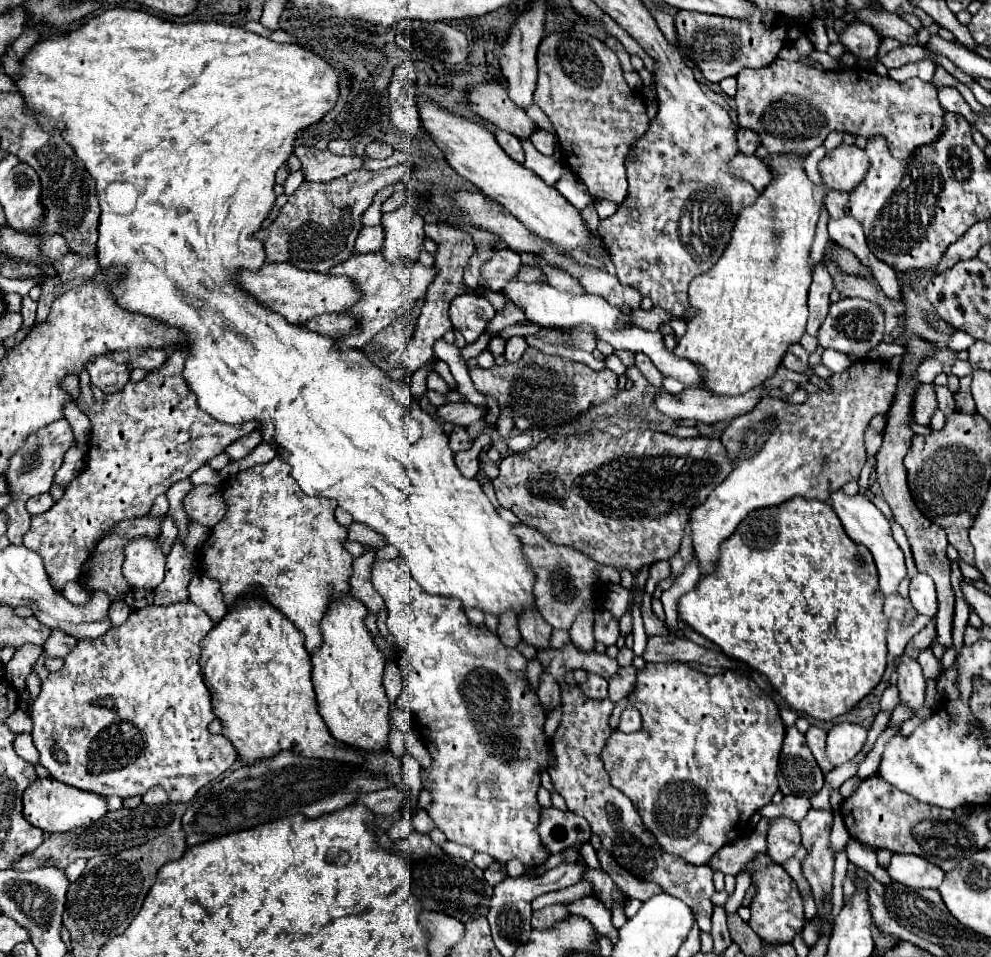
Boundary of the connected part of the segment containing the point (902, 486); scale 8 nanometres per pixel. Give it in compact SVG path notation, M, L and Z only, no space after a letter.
M919 337L911 339L909 341L909 347L907 347L907 363L903 365L903 371L899 375L899 385L897 385L897 399L891 407L891 415L889 415L889 423L887 423L887 431L883 435L883 445L877 453L877 465L875 465L875 471L877 471L877 479L879 479L879 485L881 485L881 491L883 491L883 499L889 503L893 515L895 515L895 521L905 529L905 535L911 543L911 551L913 551L913 557L915 557L915 563L917 563L917 569L921 573L927 573L933 581L935 581L935 587L937 587L937 599L939 599L939 611L937 611L937 641L943 643L945 647L949 647L953 643L951 639L951 619L953 619L953 603L955 603L955 595L953 595L953 589L951 589L951 581L949 581L949 573L951 573L951 563L947 559L947 537L945 537L945 531L927 521L927 517L923 513L919 513L919 509L915 509L915 503L911 499L911 493L909 493L909 487L907 487L907 471L903 467L903 457L907 455L909 447L911 447L911 435L913 431L907 427L911 421L911 403L913 403L913 393L915 393L915 383L909 379L911 373L917 369L917 365L921 363L921 359L925 359L925 353L931 351L931 345Z

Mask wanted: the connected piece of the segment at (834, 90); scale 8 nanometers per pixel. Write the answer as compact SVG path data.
M775 59L775 63L771 63L771 67L763 67L759 71L751 71L751 69L743 69L739 75L737 75L737 117L739 117L739 127L745 127L745 129L753 129L759 137L761 137L761 143L767 147L769 155L777 155L777 153L791 153L791 155L809 155L813 149L817 149L819 145L823 145L823 141L827 139L827 135L831 131L843 131L843 133L851 133L851 135L861 135L861 137L885 137L887 145L889 145L889 151L893 153L895 159L907 159L915 149L919 149L921 145L929 145L933 143L935 139L939 139L939 135L945 131L945 125L943 125L943 109L937 101L937 89L935 85L927 85L923 83L921 79L909 79L909 81L895 81L891 77L881 77L877 73L871 73L867 69L841 69L841 71L819 71L815 67L809 67L805 63L791 63L791 61L783 61L783 59Z

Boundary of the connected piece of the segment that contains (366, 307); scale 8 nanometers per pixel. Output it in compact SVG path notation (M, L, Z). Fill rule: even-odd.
M353 253L347 261L335 265L331 271L331 275L347 275L351 277L357 287L361 289L363 297L361 301L355 303L355 307L351 307L347 313L355 315L361 325L347 337L337 341L339 347L353 347L353 349L365 349L365 345L381 331L385 329L391 321L403 317L413 305L415 301L423 299L427 293L429 283L435 279L437 269L435 267L423 267L419 261L405 261L405 263L389 263L385 261L383 253Z

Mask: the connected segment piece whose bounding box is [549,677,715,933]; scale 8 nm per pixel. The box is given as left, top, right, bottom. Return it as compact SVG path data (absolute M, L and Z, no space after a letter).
M565 677L559 679L561 685L561 701L563 701L563 719L555 735L551 737L551 745L555 751L557 765L549 769L555 791L565 799L569 811L581 815L591 825L591 831L599 835L601 845L609 851L609 855L631 875L659 883L665 893L683 899L695 913L701 931L711 931L711 913L713 905L709 897L713 895L713 871L707 865L691 865L677 855L669 855L661 851L655 837L643 827L639 813L635 811L631 799L627 799L621 791L611 787L609 775L601 763L601 749L611 735L609 717L613 711L613 701L605 699L589 699L581 693L577 683L567 683Z

